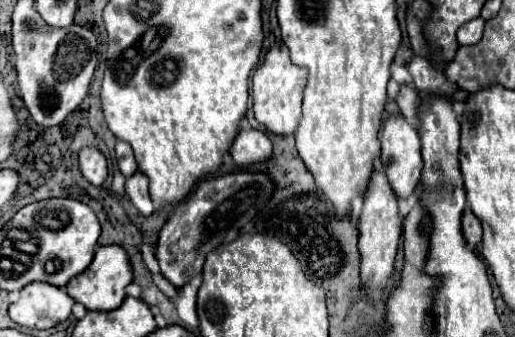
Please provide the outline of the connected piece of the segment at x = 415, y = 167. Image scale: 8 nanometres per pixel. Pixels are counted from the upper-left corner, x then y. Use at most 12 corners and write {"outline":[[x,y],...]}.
{"outline":[[403,115],[381,129],[381,163],[397,199],[421,181],[421,139]]}

